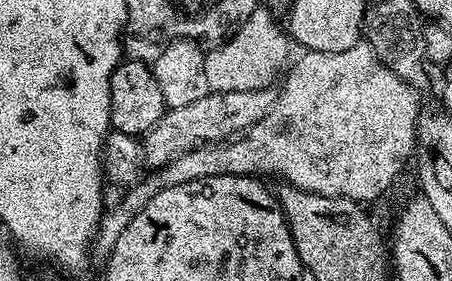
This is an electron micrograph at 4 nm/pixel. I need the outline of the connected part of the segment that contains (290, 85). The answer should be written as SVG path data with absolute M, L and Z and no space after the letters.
M361 40L346 48L346 52L318 52L304 50L296 63L291 63L284 87L275 95L273 108L264 118L258 120L239 136L231 140L205 142L184 155L178 156L167 166L141 177L135 185L127 187L124 199L116 207L105 209L95 239L90 247L91 253L106 260L112 254L118 236L126 232L126 224L160 190L177 186L183 182L198 182L219 174L277 174L287 185L296 186L311 194L321 194L331 198L349 198L351 202L369 204L380 198L396 182L396 177L404 170L408 157L413 157L416 145L416 121L422 113L417 87L403 82L398 75L386 68L382 60L371 50L367 42Z

